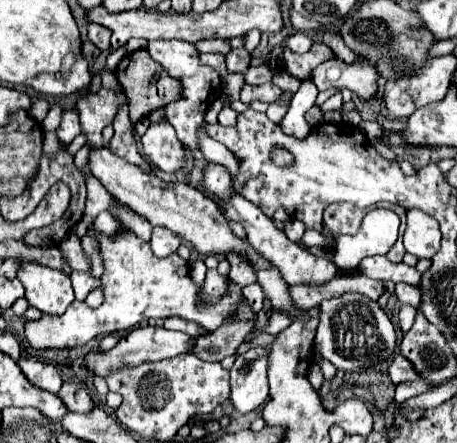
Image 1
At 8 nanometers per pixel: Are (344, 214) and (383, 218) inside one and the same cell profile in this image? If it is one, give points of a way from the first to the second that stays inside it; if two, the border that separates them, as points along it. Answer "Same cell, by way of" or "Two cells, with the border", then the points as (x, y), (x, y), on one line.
Two cells, with the border (333, 240), (334, 237), (336, 237), (338, 234), (355, 235), (355, 233), (358, 233), (359, 229), (361, 228), (360, 222), (362, 222), (363, 219)

